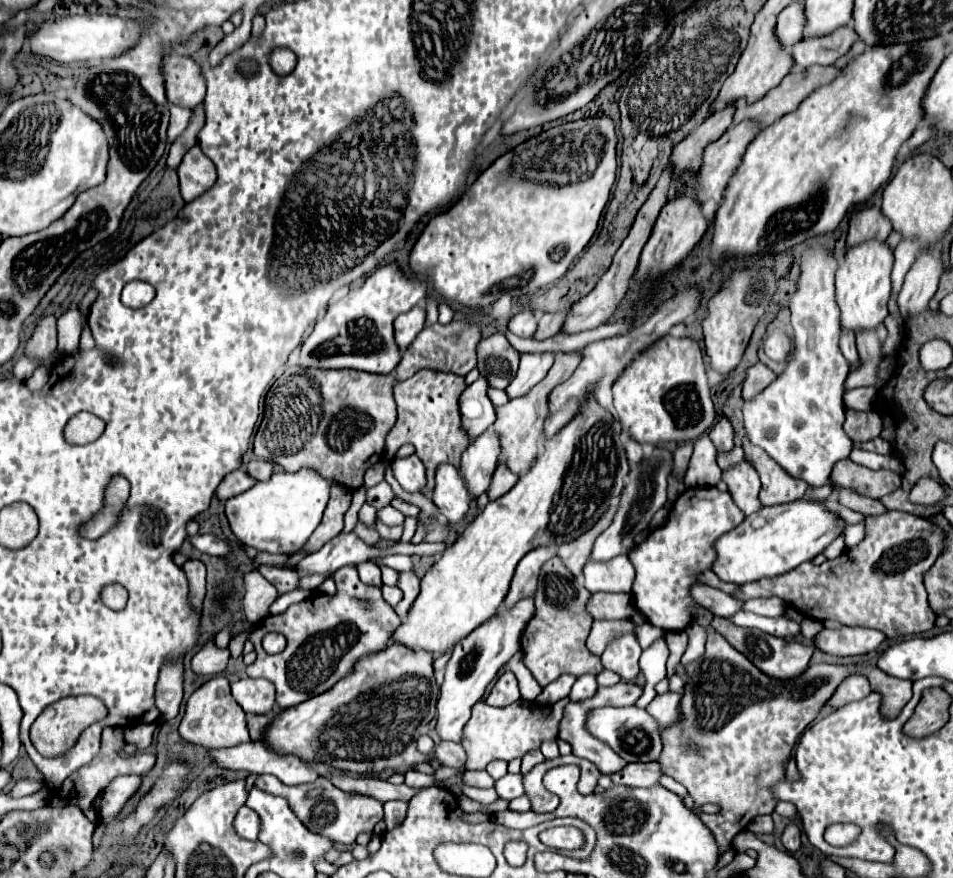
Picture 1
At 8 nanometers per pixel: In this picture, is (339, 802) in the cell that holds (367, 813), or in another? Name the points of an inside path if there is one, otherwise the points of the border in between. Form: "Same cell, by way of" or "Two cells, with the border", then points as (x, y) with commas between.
Same cell, by way of (365, 809)

